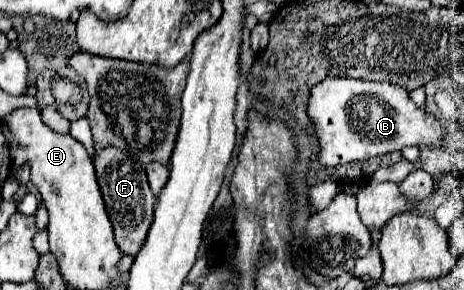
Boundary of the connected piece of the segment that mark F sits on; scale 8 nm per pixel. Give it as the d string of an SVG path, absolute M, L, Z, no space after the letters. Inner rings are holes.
M104 148L96 152L94 158L96 176L100 182L100 190L104 194L106 210L110 216L110 222L114 226L114 240L122 254L136 256L142 248L142 240L146 240L146 232L150 228L150 220L154 220L154 194L150 192L144 166L136 160L130 160L124 152L118 152L116 148Z

